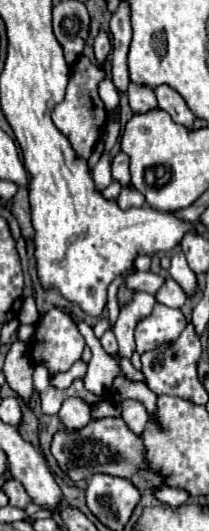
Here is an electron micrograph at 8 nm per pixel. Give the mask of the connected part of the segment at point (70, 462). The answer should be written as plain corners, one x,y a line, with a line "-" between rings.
102,418
92,420
84,428
68,430
60,428
52,436
50,452
58,462
58,468
72,480
82,482
92,478
94,474
112,474
120,478
128,478
138,490
152,492
162,484
162,478
154,474
148,466
148,460
144,456
144,444
142,436
136,436
128,430
122,418

